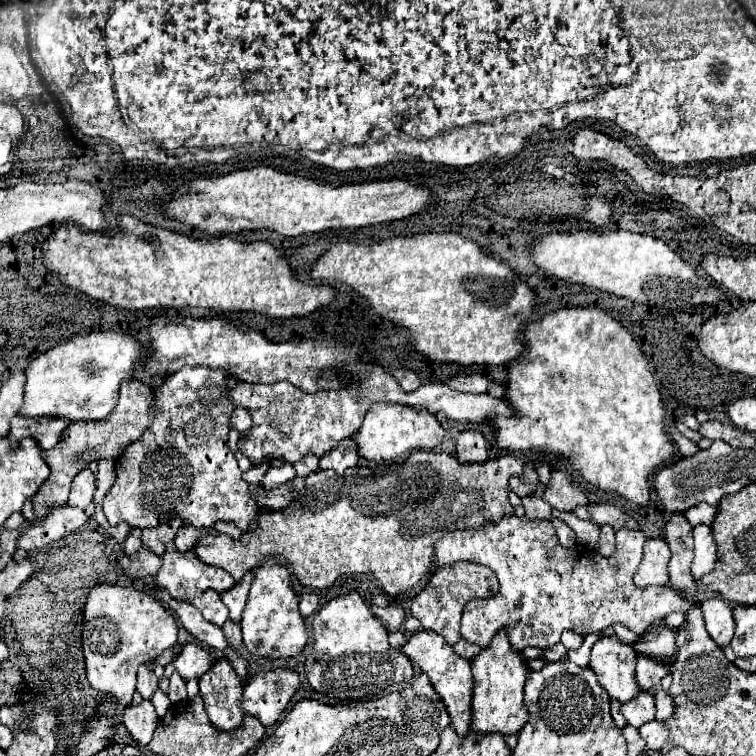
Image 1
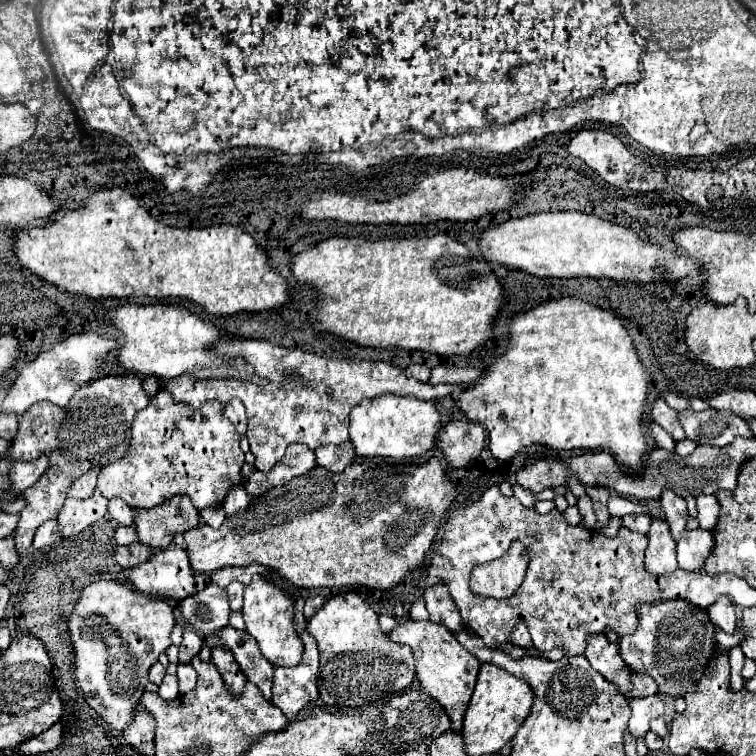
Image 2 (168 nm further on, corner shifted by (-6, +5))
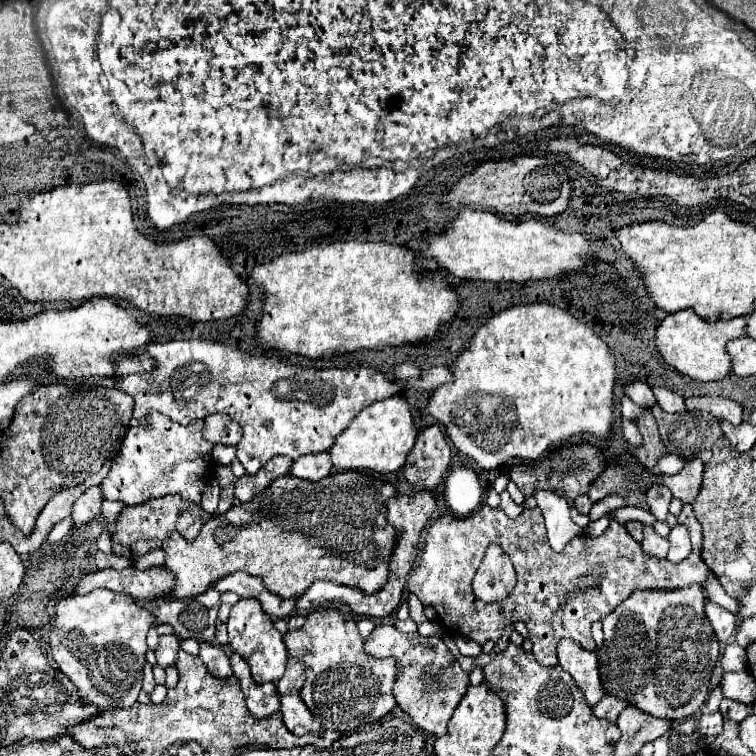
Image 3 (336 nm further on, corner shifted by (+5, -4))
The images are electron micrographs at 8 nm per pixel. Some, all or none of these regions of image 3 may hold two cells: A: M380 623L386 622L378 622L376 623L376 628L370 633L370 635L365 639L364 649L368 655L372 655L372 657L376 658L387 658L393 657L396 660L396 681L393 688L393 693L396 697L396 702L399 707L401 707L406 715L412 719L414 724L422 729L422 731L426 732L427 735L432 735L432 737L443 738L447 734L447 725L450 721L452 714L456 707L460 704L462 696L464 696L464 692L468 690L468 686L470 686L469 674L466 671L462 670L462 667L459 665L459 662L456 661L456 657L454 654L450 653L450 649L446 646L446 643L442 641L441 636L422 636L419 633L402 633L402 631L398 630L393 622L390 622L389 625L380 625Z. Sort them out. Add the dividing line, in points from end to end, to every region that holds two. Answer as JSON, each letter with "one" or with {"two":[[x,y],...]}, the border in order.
{"A":"one"}

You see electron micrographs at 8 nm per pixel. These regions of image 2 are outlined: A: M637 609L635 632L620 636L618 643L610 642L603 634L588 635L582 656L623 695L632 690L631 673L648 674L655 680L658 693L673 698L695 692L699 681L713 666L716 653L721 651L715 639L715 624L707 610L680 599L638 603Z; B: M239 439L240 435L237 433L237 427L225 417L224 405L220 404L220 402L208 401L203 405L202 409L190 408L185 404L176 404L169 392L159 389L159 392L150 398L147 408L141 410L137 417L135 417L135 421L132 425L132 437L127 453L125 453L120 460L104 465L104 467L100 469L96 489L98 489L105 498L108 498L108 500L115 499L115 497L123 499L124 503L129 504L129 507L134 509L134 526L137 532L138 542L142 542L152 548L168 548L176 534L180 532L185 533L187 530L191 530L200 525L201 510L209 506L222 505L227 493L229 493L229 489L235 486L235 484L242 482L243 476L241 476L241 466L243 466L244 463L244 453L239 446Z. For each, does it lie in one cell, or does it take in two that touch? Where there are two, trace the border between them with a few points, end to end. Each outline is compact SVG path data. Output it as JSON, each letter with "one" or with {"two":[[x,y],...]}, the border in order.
{"A":{"two":[[618,643],[619,657],[632,672]]},"B":{"two":[[134,509],[154,507],[176,494],[183,494],[189,498],[199,511]]}}

